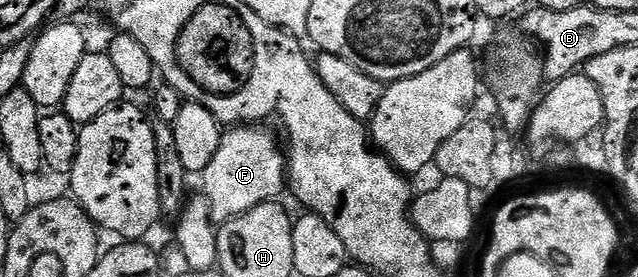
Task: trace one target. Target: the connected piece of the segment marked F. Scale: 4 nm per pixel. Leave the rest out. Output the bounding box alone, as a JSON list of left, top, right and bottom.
[203,124,287,224]

